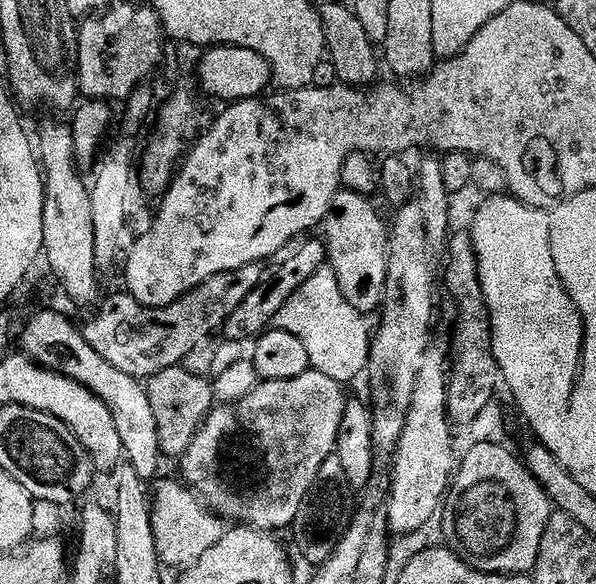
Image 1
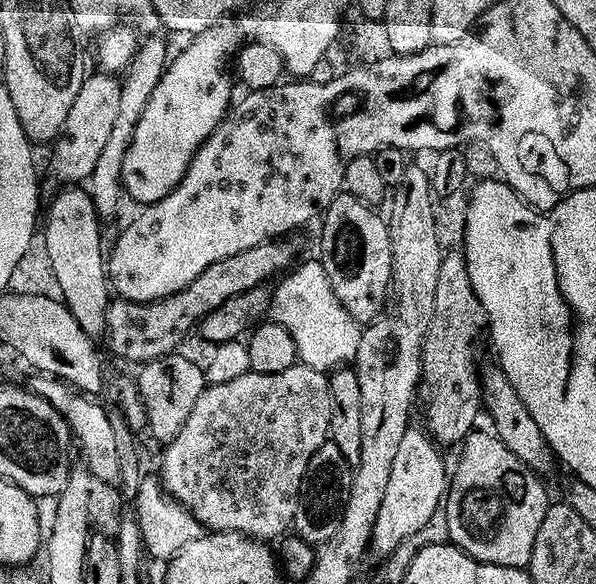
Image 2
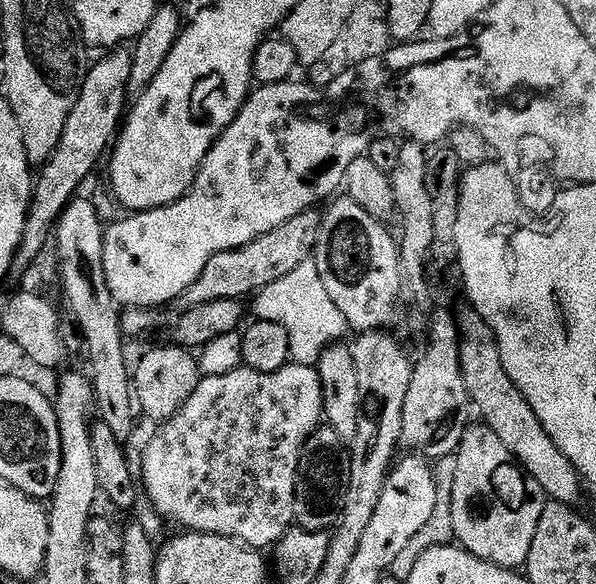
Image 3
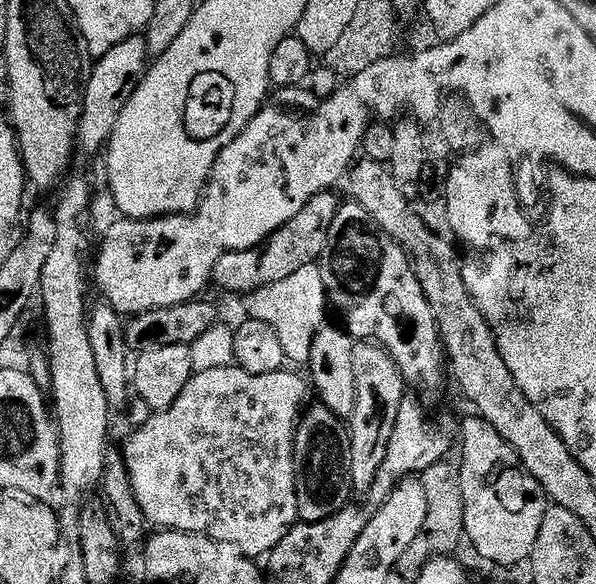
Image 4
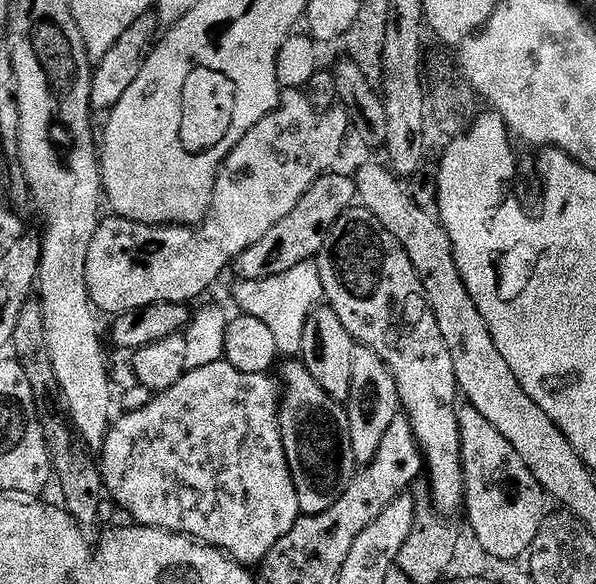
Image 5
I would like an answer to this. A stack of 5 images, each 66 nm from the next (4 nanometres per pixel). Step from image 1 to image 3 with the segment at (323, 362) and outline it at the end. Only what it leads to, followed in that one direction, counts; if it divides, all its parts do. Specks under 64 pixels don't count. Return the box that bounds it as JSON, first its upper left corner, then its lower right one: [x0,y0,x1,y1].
[254,261,350,368]

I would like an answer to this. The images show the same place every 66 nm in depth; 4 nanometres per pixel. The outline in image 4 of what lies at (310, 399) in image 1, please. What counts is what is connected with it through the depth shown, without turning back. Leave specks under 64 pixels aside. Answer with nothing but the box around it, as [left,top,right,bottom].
[122,366,310,558]

